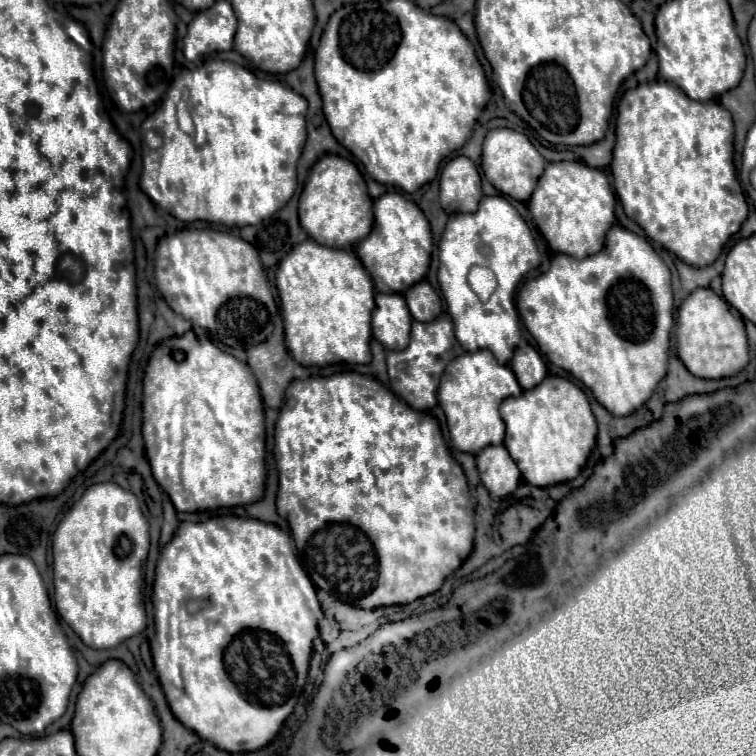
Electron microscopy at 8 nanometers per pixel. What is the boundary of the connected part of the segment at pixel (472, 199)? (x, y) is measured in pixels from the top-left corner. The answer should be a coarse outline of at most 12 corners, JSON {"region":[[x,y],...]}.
{"region":[[452,158],[440,174],[446,214],[474,212],[482,198],[476,164]]}

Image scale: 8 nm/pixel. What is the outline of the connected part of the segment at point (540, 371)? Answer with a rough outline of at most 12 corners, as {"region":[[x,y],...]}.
{"region":[[522,342],[510,362],[518,384],[534,388],[546,376],[540,354]]}

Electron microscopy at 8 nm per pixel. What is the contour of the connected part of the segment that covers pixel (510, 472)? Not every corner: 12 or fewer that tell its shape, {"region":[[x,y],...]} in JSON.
{"region":[[504,446],[476,456],[480,480],[492,498],[520,484],[520,470]]}

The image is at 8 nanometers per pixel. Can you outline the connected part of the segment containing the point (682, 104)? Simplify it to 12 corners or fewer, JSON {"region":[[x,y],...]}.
{"region":[[648,82],[618,102],[614,190],[690,266],[748,216],[732,114]]}

